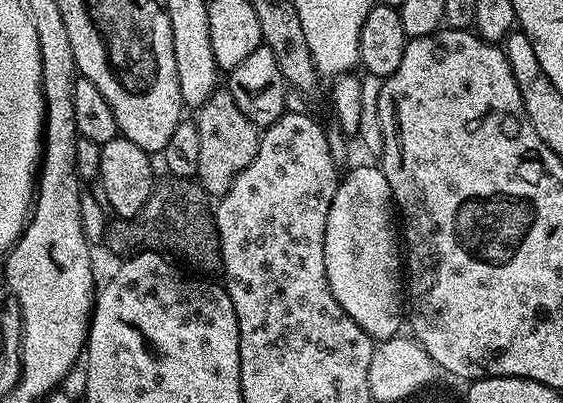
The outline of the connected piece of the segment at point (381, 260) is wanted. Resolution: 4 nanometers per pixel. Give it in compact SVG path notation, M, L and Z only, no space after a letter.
M360 164L345 176L343 173L336 185L334 202L330 202L324 249L326 276L334 298L338 298L338 306L342 306L373 341L397 335L401 331L400 311L406 308L402 291L402 244L394 223L390 182L386 182L383 167Z

